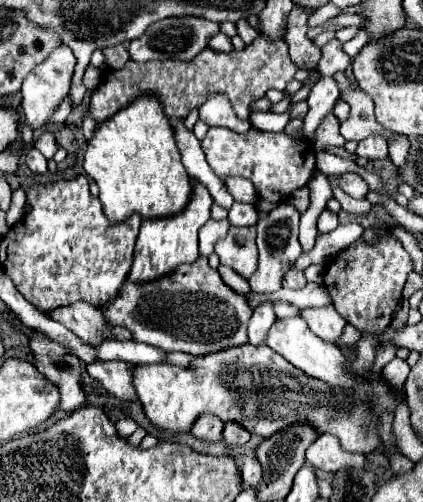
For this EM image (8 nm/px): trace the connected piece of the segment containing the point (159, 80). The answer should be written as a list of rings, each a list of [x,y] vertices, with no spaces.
[[[260,34],[252,44],[248,44],[244,50],[234,50],[230,54],[216,52],[212,48],[204,48],[192,62],[184,60],[152,60],[138,64],[134,60],[128,60],[124,68],[110,70],[100,86],[94,90],[90,98],[90,114],[96,118],[96,122],[104,122],[112,114],[116,114],[120,108],[130,104],[136,96],[144,92],[154,92],[160,96],[166,116],[184,120],[190,110],[200,106],[208,94],[218,92],[228,96],[232,102],[236,114],[246,120],[248,118],[248,106],[252,100],[258,100],[264,96],[266,90],[286,90],[288,82],[294,80],[296,64],[292,64],[288,54],[288,44],[284,40],[268,40],[268,36]]]

